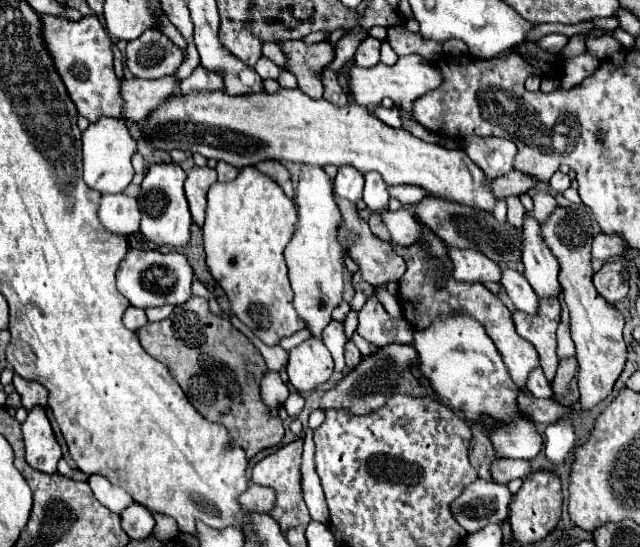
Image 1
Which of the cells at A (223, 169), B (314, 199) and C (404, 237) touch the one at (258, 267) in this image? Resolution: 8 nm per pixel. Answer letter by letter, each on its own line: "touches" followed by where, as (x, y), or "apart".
A: touches (229, 181)
B: touches (287, 267)
C: apart

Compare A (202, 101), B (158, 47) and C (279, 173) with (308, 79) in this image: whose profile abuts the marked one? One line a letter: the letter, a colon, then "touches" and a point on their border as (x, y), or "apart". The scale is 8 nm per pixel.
A: touches (308, 94)
B: apart
C: apart

